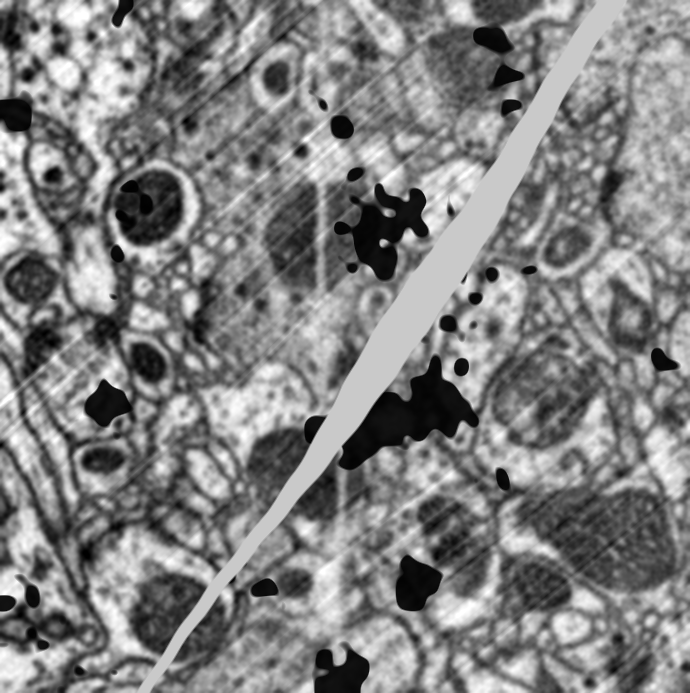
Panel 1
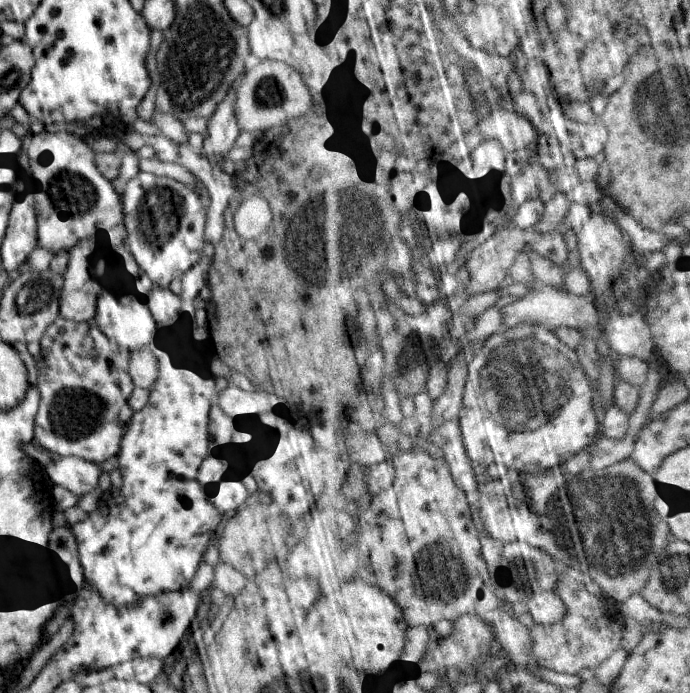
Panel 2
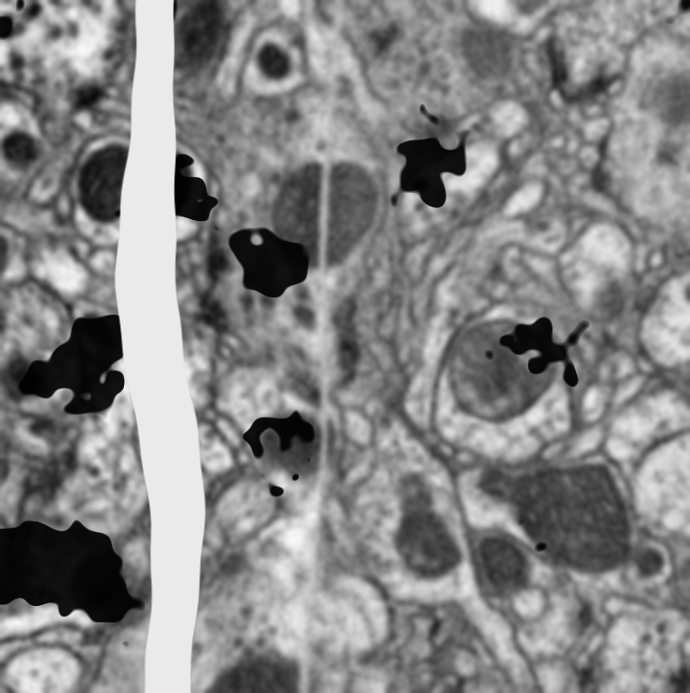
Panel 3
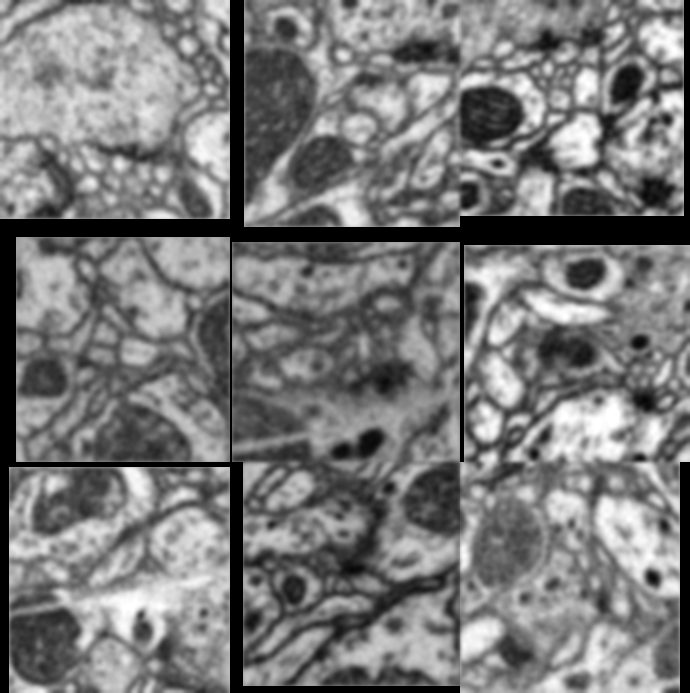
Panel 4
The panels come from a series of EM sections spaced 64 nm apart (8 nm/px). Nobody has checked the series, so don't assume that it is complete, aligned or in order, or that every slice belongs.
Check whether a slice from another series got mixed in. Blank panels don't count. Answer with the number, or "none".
none

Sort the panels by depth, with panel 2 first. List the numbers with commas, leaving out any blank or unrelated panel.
2, 3, 4, 1

